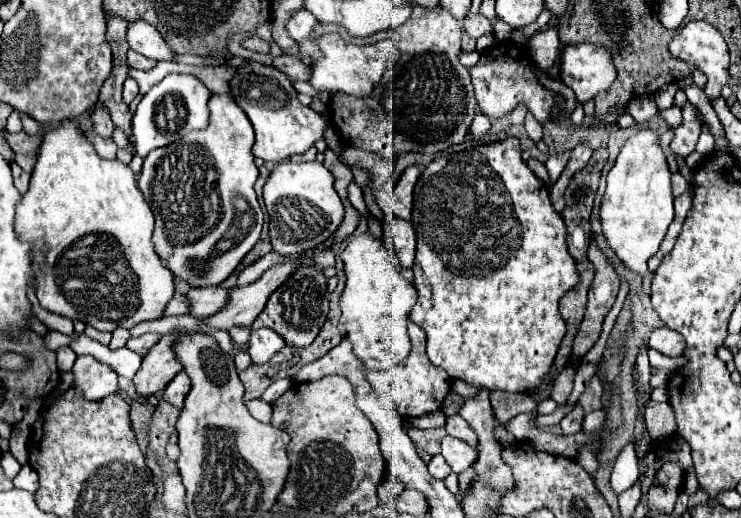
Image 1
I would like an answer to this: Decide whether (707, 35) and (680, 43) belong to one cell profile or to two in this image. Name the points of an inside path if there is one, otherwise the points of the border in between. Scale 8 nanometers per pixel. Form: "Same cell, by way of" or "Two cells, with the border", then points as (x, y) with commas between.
Same cell, by way of (694, 38)

